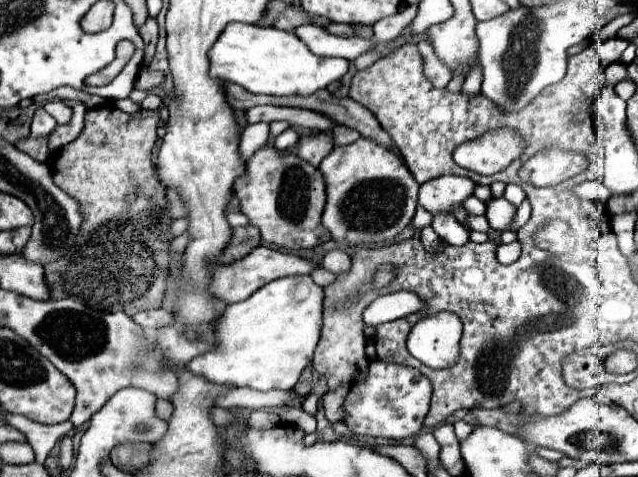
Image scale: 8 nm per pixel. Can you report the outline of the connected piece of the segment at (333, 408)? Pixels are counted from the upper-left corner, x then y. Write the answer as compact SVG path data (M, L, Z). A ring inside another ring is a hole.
M342 383L340 387L336 387L334 391L328 391L324 395L324 411L326 411L326 419L336 423L336 421L342 421L344 419L344 413L342 413L342 401L344 401L344 395L348 393L350 389L350 383Z

